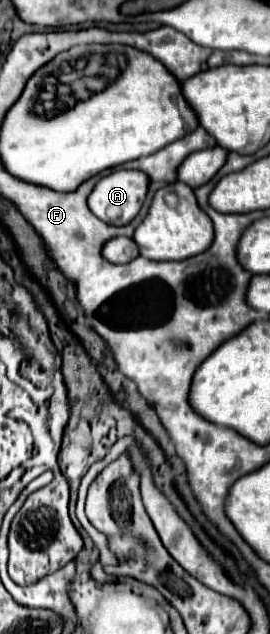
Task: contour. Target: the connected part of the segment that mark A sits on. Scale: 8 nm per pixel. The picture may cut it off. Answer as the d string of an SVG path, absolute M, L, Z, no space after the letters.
M137 169L105 175L89 195L89 209L109 225L127 225L139 213L149 191L149 177Z

